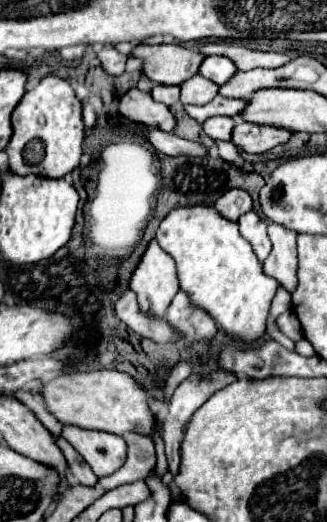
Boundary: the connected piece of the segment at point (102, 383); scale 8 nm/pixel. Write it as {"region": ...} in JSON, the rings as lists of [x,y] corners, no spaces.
{"region":[[[91,370],[59,374],[41,386],[47,410],[61,422],[79,428],[103,430],[123,436],[125,432],[153,434],[155,418],[147,402],[147,392],[127,374],[117,370]]]}

